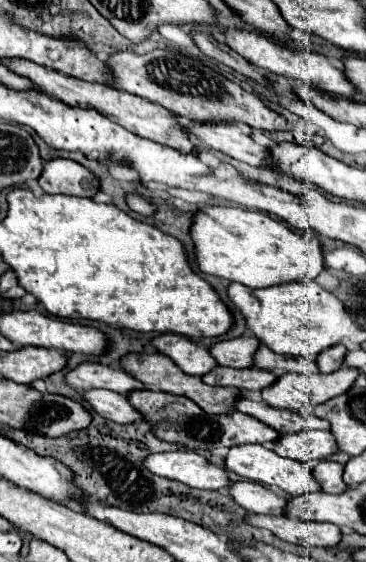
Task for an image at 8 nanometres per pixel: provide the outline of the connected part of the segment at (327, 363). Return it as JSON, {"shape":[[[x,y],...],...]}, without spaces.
{"shape":[[[338,345],[338,347],[330,347],[330,351],[322,351],[322,355],[318,355],[318,367],[322,373],[332,373],[338,371],[342,367],[344,355],[346,355],[346,347]]]}

